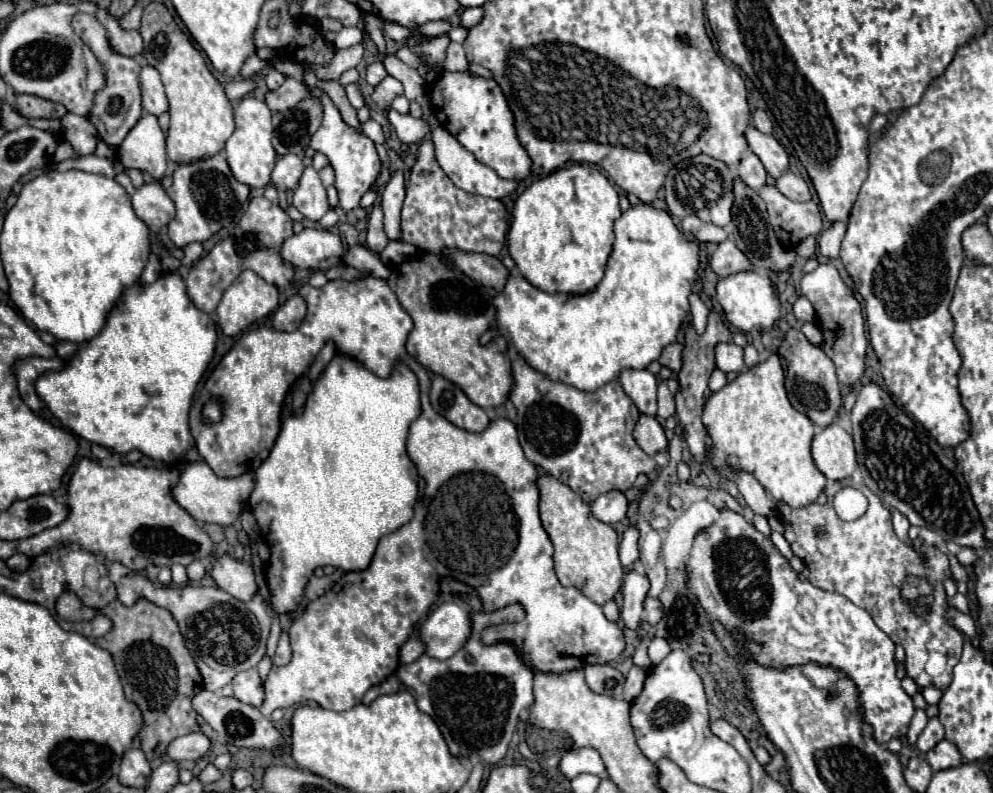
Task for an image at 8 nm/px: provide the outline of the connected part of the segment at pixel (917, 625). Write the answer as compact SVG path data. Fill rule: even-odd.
M851 479L835 481L833 485L827 487L827 497L829 501L825 505L811 503L799 509L793 509L783 501L777 503L779 519L785 529L783 535L791 545L793 553L805 561L809 569L809 581L819 589L837 591L845 595L857 607L871 613L877 627L883 629L893 643L905 649L907 675L919 687L937 687L945 691L945 687L949 687L951 683L951 669L957 665L963 647L963 635L945 619L947 597L945 597L943 581L951 577L947 555L937 547L923 543L923 539L917 539L915 545L903 543L893 531L889 509L863 483L855 483ZM847 485L859 489L869 499L869 507L865 515L851 523L841 521L833 509L835 493ZM815 527L825 527L827 533L819 537L815 535ZM907 573L917 577L929 577L931 583L935 585L935 601L927 617L915 615L901 599L901 583L907 577Z

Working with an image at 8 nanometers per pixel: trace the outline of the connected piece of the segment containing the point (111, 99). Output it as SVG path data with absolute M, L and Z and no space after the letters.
M105 43L105 45L97 45L95 47L97 51L97 57L105 63L105 81L107 81L107 85L105 85L105 89L101 89L99 93L97 93L97 97L95 97L95 105L93 105L93 109L91 109L91 113L89 113L89 121L95 125L95 129L97 129L97 133L99 133L99 137L101 139L105 139L107 143L113 143L113 133L117 133L117 129L125 123L125 119L127 119L127 113L129 113L129 109L131 109L131 101L133 99L137 99L139 103L141 103L141 83L139 83L139 71L141 71L141 65L135 61L135 59L131 59L131 57L125 57L125 55L117 55L117 53L113 53L111 51L111 47L109 47L109 43Z

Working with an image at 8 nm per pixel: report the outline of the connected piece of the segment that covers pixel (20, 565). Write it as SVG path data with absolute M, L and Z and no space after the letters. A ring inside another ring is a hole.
M17 553L17 555L11 555L5 563L7 563L7 567L9 567L11 571L23 573L23 571L27 571L27 567L29 567L29 557L23 555L23 553Z

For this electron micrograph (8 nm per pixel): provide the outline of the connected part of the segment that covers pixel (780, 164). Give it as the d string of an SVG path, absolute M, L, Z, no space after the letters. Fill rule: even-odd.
M747 125L745 129L745 139L749 149L761 159L761 163L765 165L767 173L771 177L779 177L787 165L789 165L789 155L785 153L785 149L775 141L773 135L765 135L761 131L757 131L753 125Z

